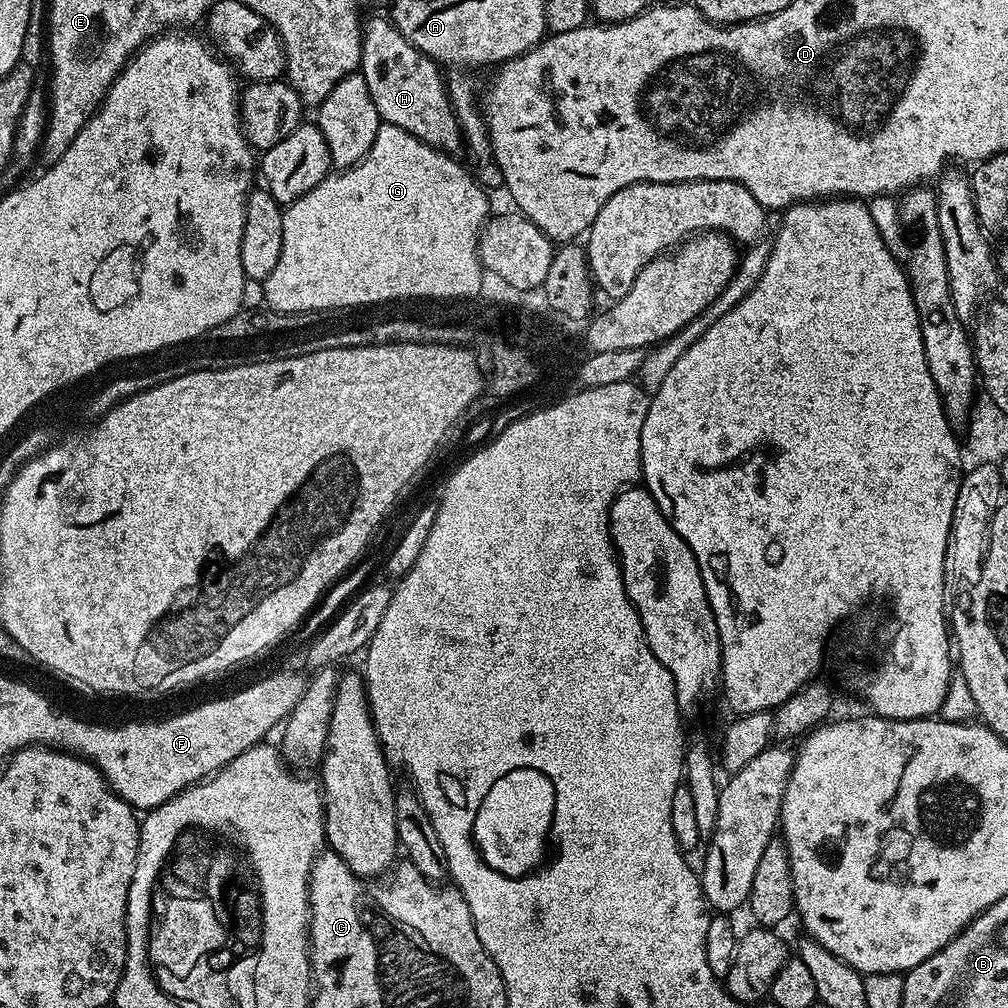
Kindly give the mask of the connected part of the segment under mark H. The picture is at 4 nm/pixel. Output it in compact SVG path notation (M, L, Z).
M387 15L372 16L363 21L362 35L362 58L360 59L359 75L366 78L366 86L370 86L370 98L374 98L374 106L378 106L378 114L381 121L393 124L406 134L414 134L422 142L426 142L439 152L449 154L459 153L462 148L462 137L460 135L460 123L456 117L456 111L448 97L448 85L445 77L440 77L441 65L432 60L426 54L422 54L404 35L392 25Z

